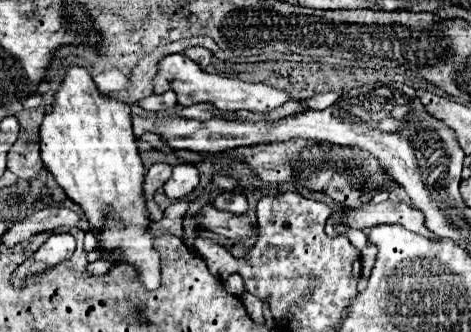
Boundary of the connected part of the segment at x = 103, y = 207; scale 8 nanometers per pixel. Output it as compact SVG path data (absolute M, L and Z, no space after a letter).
M71 66L55 94L53 112L41 124L41 160L65 194L81 206L89 228L97 234L97 250L135 268L147 290L161 284L159 254L149 234L151 218L145 204L145 170L131 130L129 106L101 96L87 68Z

